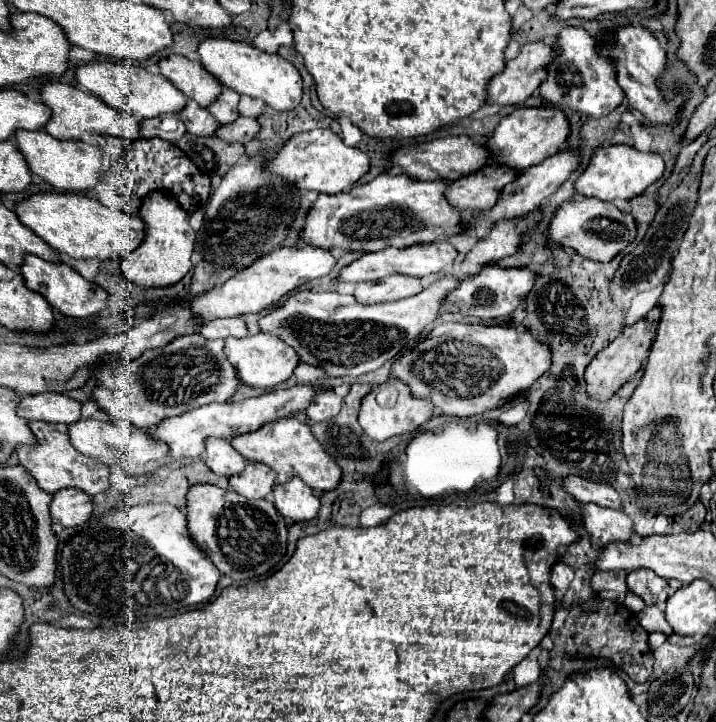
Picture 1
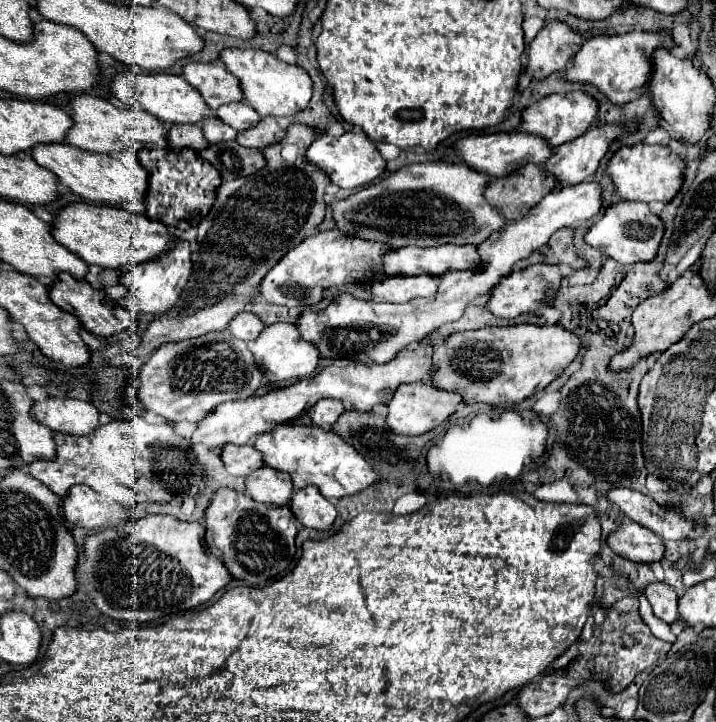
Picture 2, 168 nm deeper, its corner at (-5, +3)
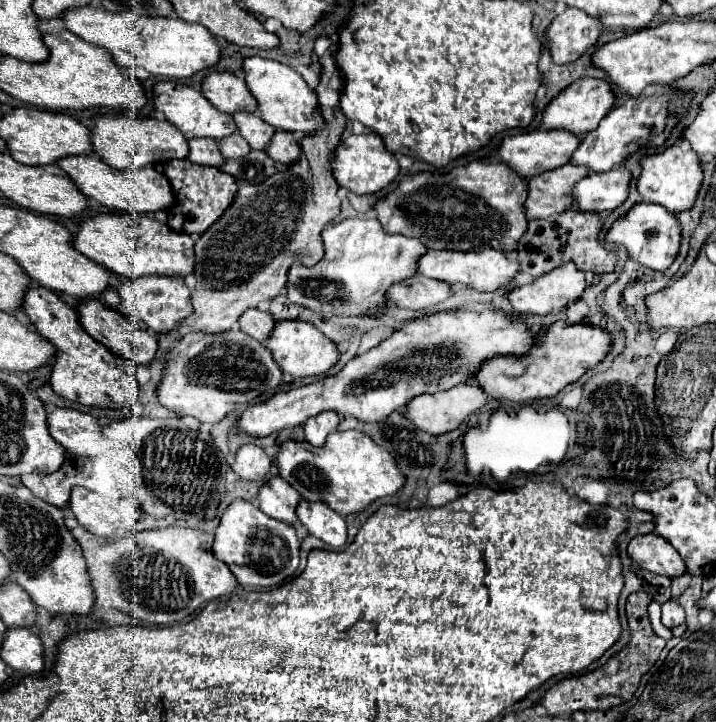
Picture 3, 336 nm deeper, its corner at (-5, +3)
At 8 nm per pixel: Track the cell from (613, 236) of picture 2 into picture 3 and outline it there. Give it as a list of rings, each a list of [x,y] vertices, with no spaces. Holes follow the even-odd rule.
[[[639,203],[625,217],[617,219],[613,227],[607,231],[605,243],[625,245],[629,257],[653,271],[665,271],[675,257],[679,255],[681,245],[681,225],[673,213],[669,213],[663,205],[657,203]]]

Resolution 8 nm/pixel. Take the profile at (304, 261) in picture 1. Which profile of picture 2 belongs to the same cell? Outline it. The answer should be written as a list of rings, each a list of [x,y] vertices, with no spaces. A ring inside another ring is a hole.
[[[337,229],[319,231],[317,235],[305,237],[301,245],[293,247],[263,279],[257,291],[261,297],[273,305],[285,307],[311,307],[321,301],[323,289],[327,287],[343,287],[345,283],[363,283],[373,277],[377,271],[381,257],[391,247],[387,243],[349,239]]]

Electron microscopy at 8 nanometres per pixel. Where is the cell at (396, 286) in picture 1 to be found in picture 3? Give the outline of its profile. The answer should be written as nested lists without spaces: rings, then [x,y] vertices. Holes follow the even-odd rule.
[[[413,275],[405,281],[395,283],[387,297],[403,309],[427,309],[441,301],[445,301],[451,295],[451,287],[445,281],[429,279],[425,275]]]

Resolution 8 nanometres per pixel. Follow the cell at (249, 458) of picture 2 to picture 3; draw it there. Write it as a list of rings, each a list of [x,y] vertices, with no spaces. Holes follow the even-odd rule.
[[[249,443],[249,445],[243,445],[243,447],[237,451],[233,471],[235,471],[241,479],[261,481],[261,479],[265,479],[265,475],[269,473],[269,467],[271,467],[271,457],[269,457],[261,447]]]

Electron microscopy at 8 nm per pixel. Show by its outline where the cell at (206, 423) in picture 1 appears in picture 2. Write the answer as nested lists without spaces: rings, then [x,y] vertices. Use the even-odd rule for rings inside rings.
[[[421,341],[417,349],[413,349],[413,351],[403,349],[393,361],[389,361],[385,365],[377,365],[377,363],[373,363],[373,365],[355,363],[355,365],[345,365],[345,367],[331,365],[331,367],[323,369],[321,373],[317,373],[317,377],[301,379],[293,385],[273,389],[265,395],[251,395],[247,399],[221,403],[221,405],[217,405],[217,409],[213,409],[213,413],[209,413],[203,421],[197,423],[197,429],[189,441],[191,441],[191,445],[201,443],[207,447],[221,447],[225,443],[245,445],[255,435],[271,431],[277,425],[295,419],[297,415],[301,415],[303,411],[307,411],[319,399],[325,399],[325,397],[339,399],[347,407],[353,407],[357,411],[371,411],[379,403],[385,405],[401,383],[429,381],[429,371],[433,369],[431,355],[433,355],[433,343]]]

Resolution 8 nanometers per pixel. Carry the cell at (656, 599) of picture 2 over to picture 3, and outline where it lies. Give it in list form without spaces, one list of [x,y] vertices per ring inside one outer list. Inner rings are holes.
[[[667,601],[667,603],[661,605],[661,609],[663,609],[663,625],[665,627],[673,629],[673,627],[685,623],[685,611],[683,611],[683,607],[679,603]]]

